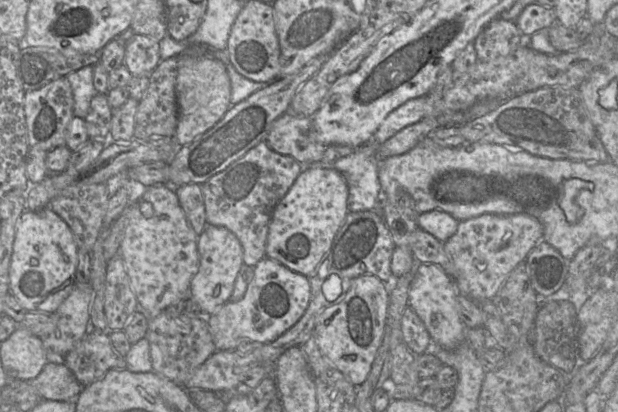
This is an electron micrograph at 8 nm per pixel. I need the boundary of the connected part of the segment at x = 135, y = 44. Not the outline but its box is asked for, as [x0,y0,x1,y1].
[124,34,160,76]

